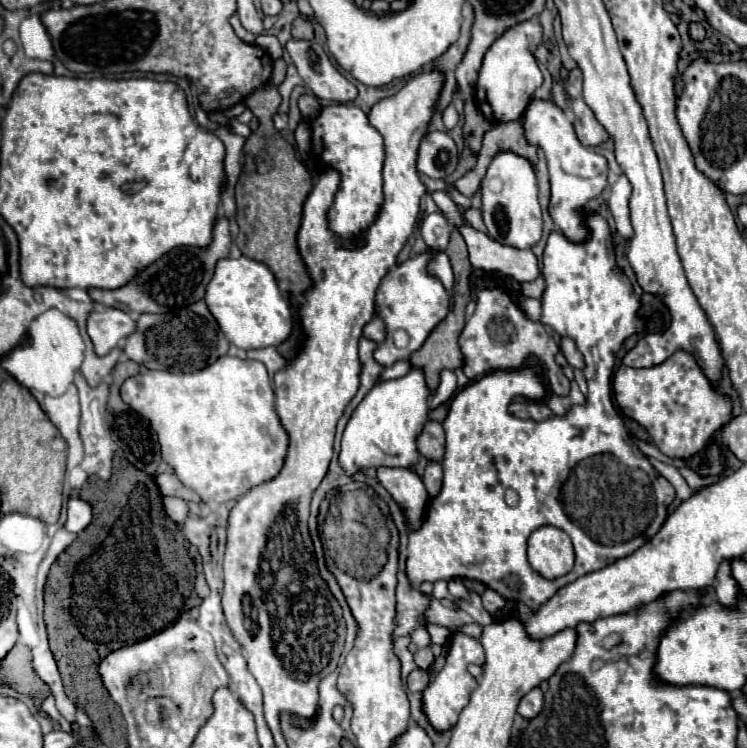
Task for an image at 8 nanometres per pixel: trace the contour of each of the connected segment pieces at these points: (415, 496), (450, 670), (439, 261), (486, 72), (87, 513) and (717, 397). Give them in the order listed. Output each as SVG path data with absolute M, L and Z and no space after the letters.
M377 468L377 478L403 508L409 530L419 528L427 506L423 480L411 468Z
M457 632L451 642L449 642L449 652L447 652L447 662L443 666L443 670L439 670L435 682L431 682L425 692L423 692L423 710L429 718L429 722L433 724L435 730L443 732L447 728L455 726L455 720L459 716L459 712L467 706L469 694L473 692L473 688L477 686L477 680L467 672L469 664L485 664L485 652L483 646L479 644L479 640Z
M437 252L437 254L431 256L431 260L427 262L427 274L433 274L445 286L445 290L451 294L451 290L453 290L453 270L451 270L451 262L449 262L445 252Z
M527 20L509 28L489 46L475 82L475 104L485 114L487 120L493 122L495 118L499 122L507 122L523 114L535 88L539 88L543 82L541 70L533 56L539 42L541 42L541 24L537 20Z
M71 498L67 504L65 530L79 534L81 530L87 528L89 522L91 522L91 506L81 498Z
M675 352L667 362L653 366L653 368L635 370L635 368L619 366L619 370L613 376L613 396L615 396L619 410L625 416L637 420L649 432L653 444L669 458L679 458L679 460L693 458L705 448L711 436L731 420L731 400L713 390L703 370L685 352Z

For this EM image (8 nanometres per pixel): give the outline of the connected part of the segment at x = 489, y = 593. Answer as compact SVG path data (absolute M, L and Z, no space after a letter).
M487 588L485 592L481 595L484 608L490 613L493 614L498 609L502 608L505 605L504 598L494 590Z

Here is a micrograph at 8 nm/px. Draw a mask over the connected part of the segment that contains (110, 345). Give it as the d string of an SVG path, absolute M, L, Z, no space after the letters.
M105 308L101 312L93 310L87 316L87 334L97 356L105 356L109 350L117 348L133 330L135 320L123 310Z

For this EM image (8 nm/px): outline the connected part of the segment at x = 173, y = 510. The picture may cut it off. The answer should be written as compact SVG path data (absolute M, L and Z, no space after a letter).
M163 496L163 508L167 512L167 516L177 522L177 524L183 524L183 520L187 518L189 514L189 506L185 500L181 498L173 498L173 496Z

